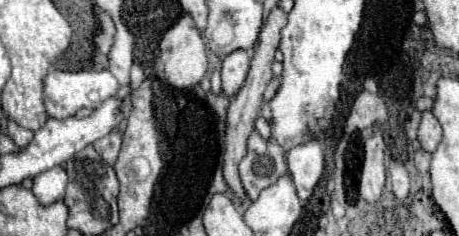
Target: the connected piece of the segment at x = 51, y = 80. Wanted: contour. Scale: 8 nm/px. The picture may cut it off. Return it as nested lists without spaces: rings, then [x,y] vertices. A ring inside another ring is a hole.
[[[81,70],[81,72],[49,72],[45,78],[45,108],[53,118],[73,116],[81,108],[99,106],[105,98],[113,96],[119,90],[119,82],[111,76],[109,70]]]

